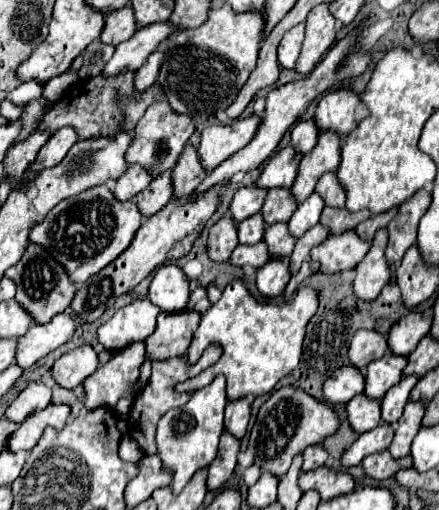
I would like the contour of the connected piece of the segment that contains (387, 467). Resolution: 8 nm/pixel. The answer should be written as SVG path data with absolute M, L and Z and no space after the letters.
M387 450L379 454L371 454L361 462L363 472L373 480L387 480L395 476L399 470L405 470L411 466L413 466L411 456L405 456L403 460L391 460L391 454Z

